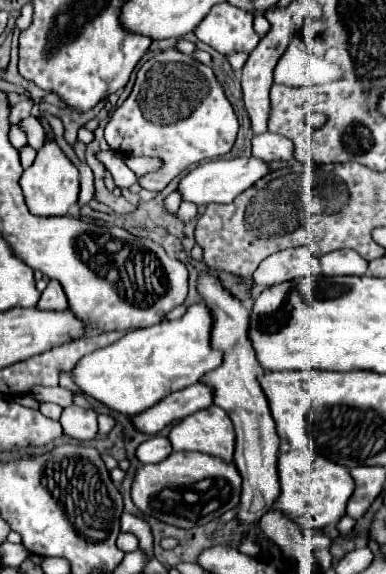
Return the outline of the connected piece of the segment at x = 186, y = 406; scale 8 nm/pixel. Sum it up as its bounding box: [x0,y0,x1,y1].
[132,384,212,436]

